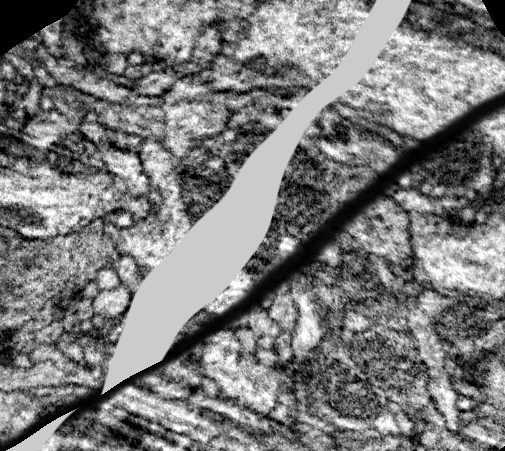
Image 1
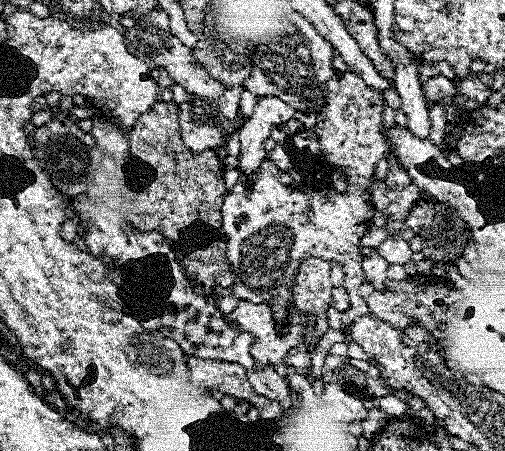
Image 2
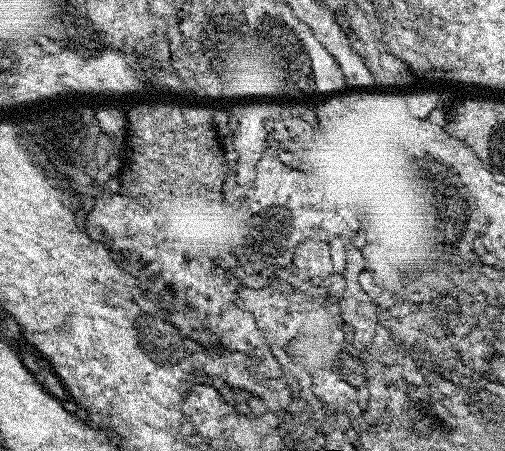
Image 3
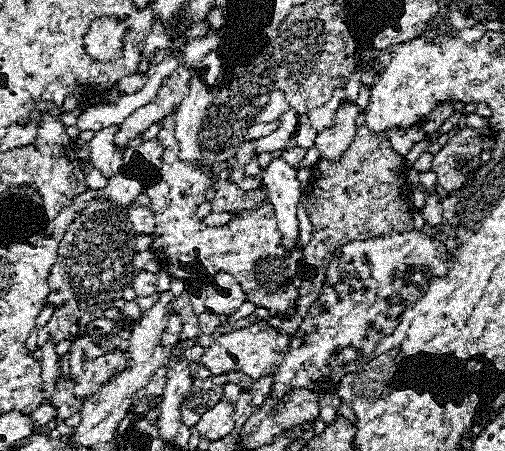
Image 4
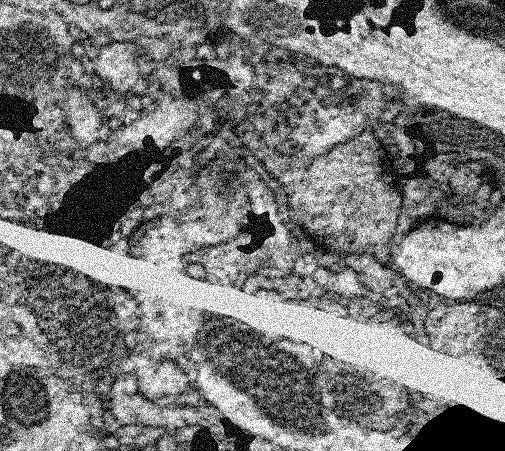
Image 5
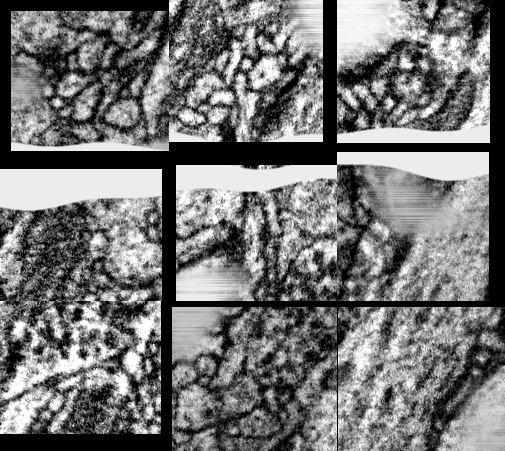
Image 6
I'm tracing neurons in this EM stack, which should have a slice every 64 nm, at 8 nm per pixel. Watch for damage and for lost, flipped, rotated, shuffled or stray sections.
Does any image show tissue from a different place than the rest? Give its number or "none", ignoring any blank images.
none

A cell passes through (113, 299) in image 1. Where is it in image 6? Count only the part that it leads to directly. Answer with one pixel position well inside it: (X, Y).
(107, 298)

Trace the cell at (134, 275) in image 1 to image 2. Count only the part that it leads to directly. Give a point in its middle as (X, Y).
(375, 266)

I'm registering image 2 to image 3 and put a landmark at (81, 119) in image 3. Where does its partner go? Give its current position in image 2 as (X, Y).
(82, 144)

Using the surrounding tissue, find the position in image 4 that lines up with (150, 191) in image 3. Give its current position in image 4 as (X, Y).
(384, 228)

